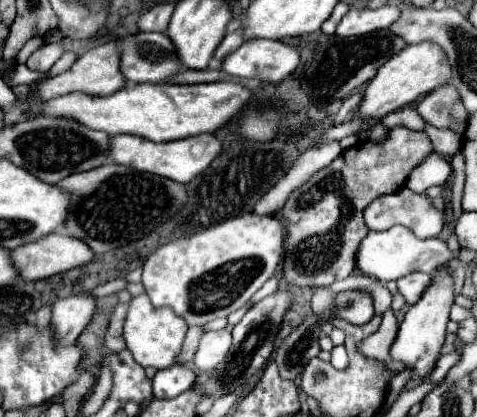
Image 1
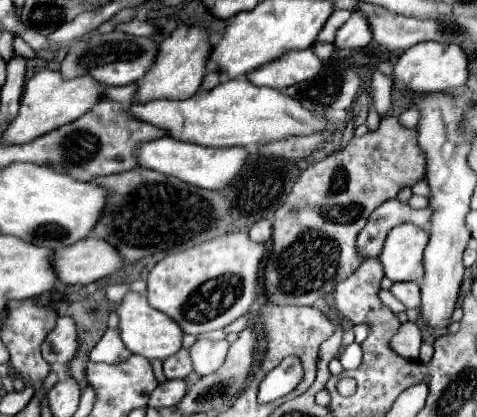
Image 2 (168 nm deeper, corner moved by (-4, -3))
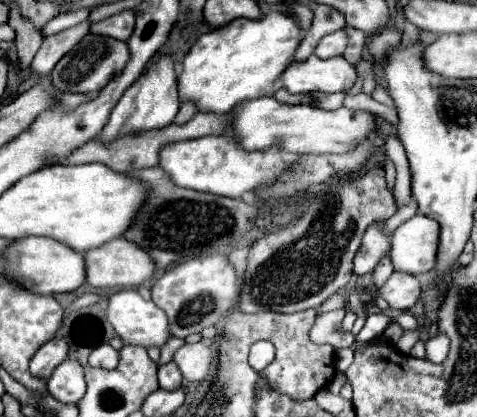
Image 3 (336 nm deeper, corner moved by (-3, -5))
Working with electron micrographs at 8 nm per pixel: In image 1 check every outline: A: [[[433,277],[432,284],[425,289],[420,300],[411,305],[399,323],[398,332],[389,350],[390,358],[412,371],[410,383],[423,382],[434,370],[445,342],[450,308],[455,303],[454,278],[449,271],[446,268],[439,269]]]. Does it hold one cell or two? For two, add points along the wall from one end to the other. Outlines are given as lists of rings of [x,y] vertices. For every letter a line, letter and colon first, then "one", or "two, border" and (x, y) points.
A: one

